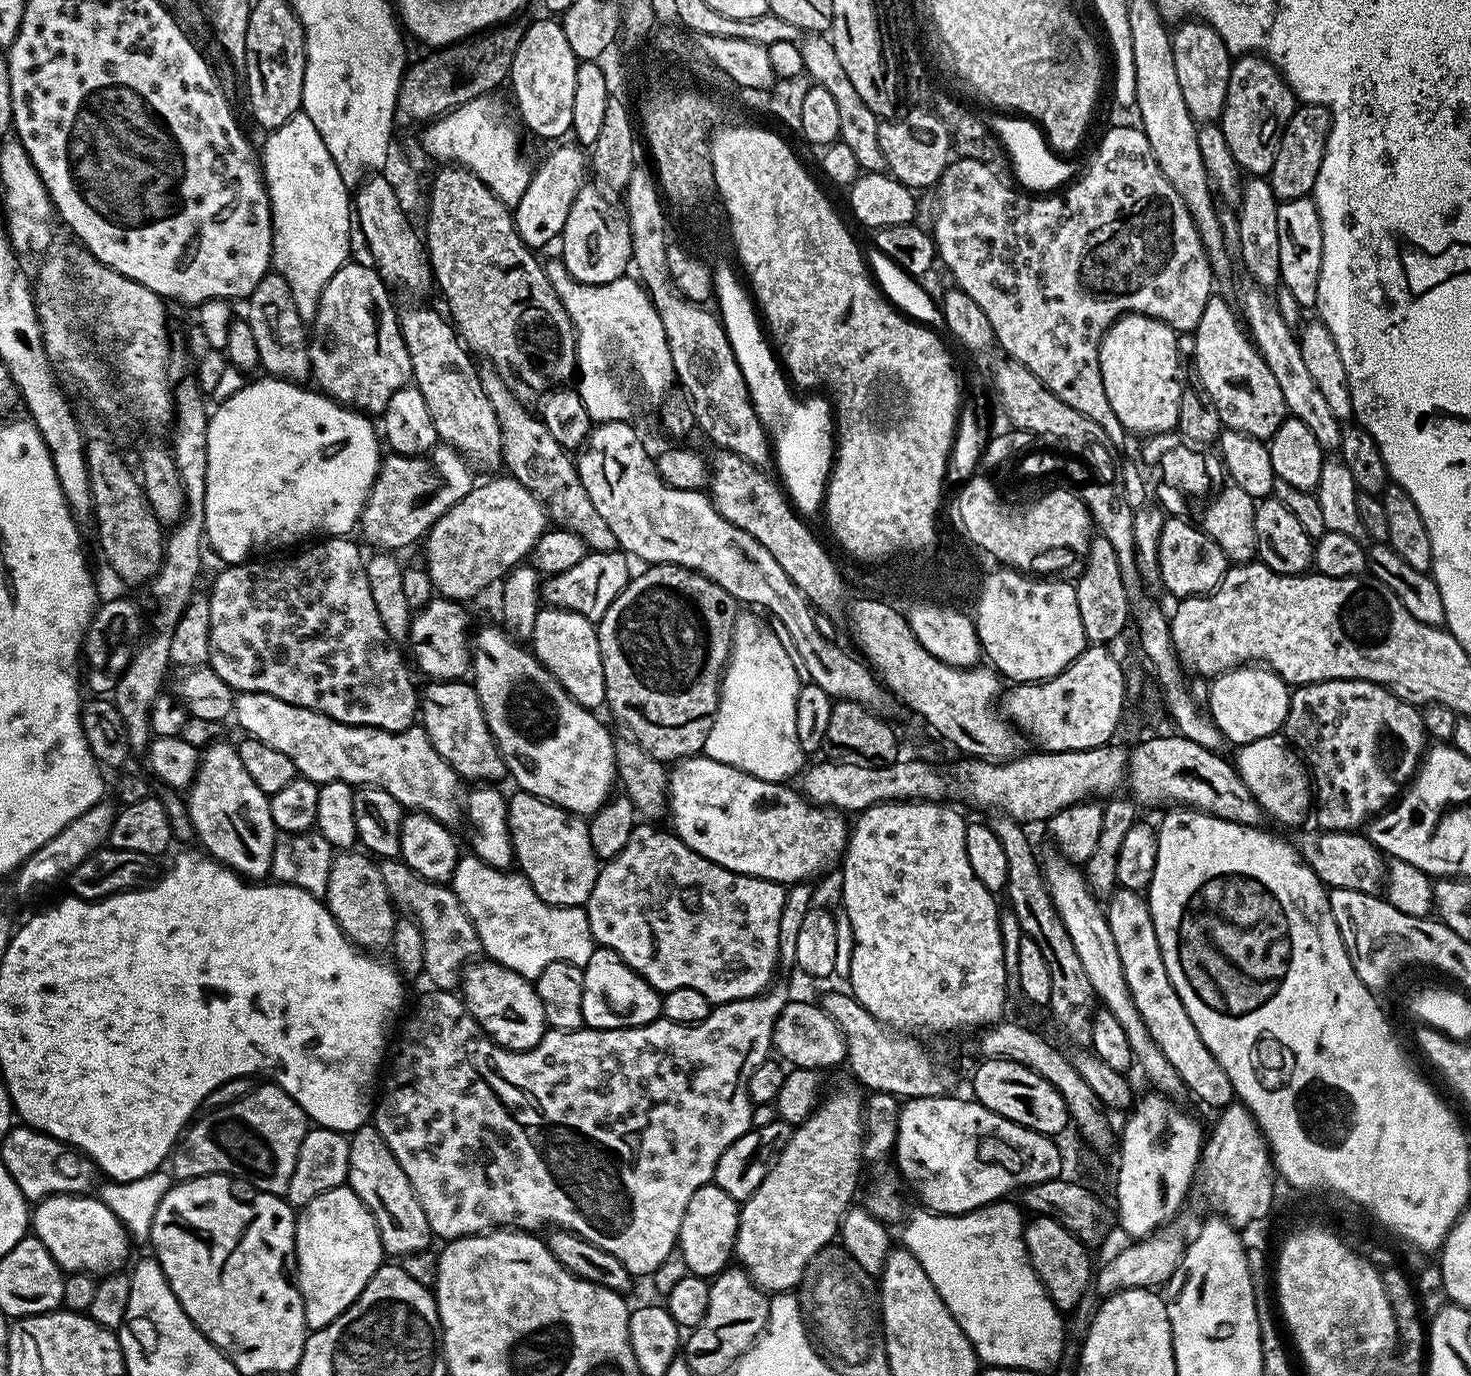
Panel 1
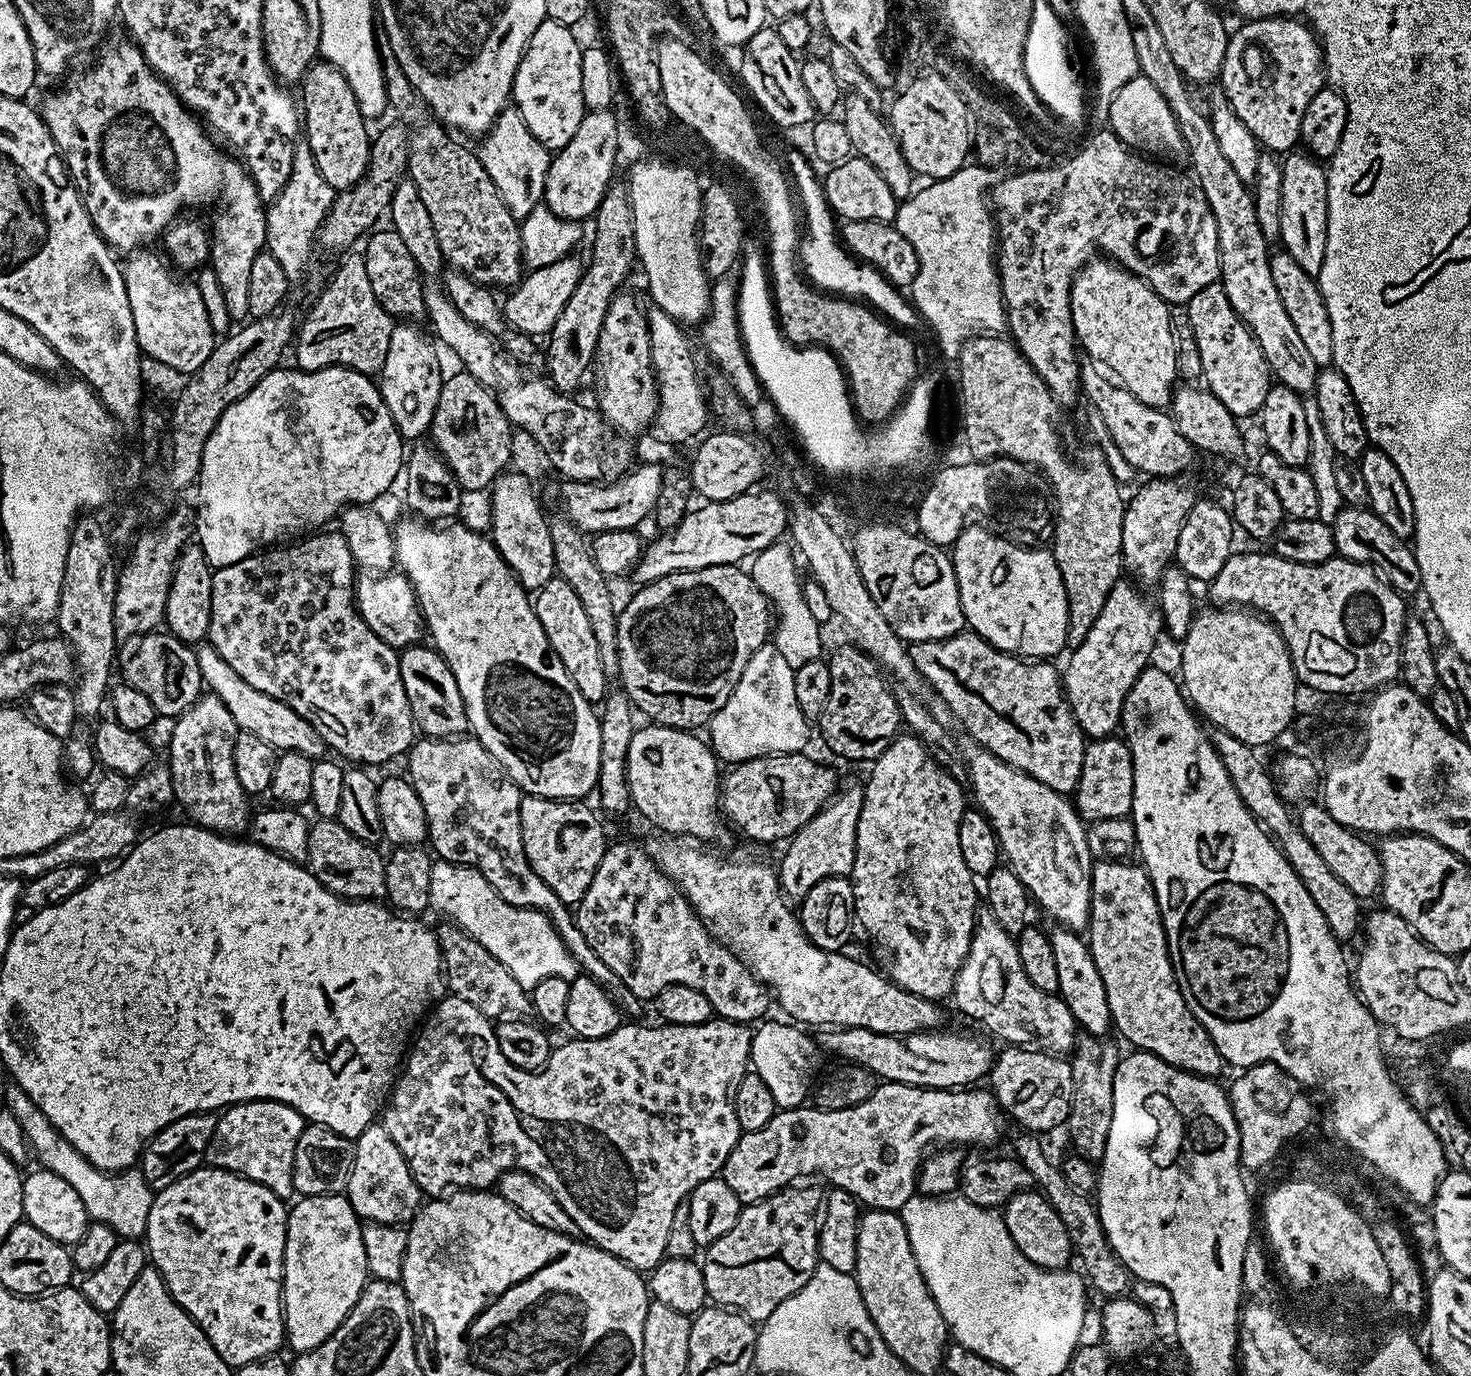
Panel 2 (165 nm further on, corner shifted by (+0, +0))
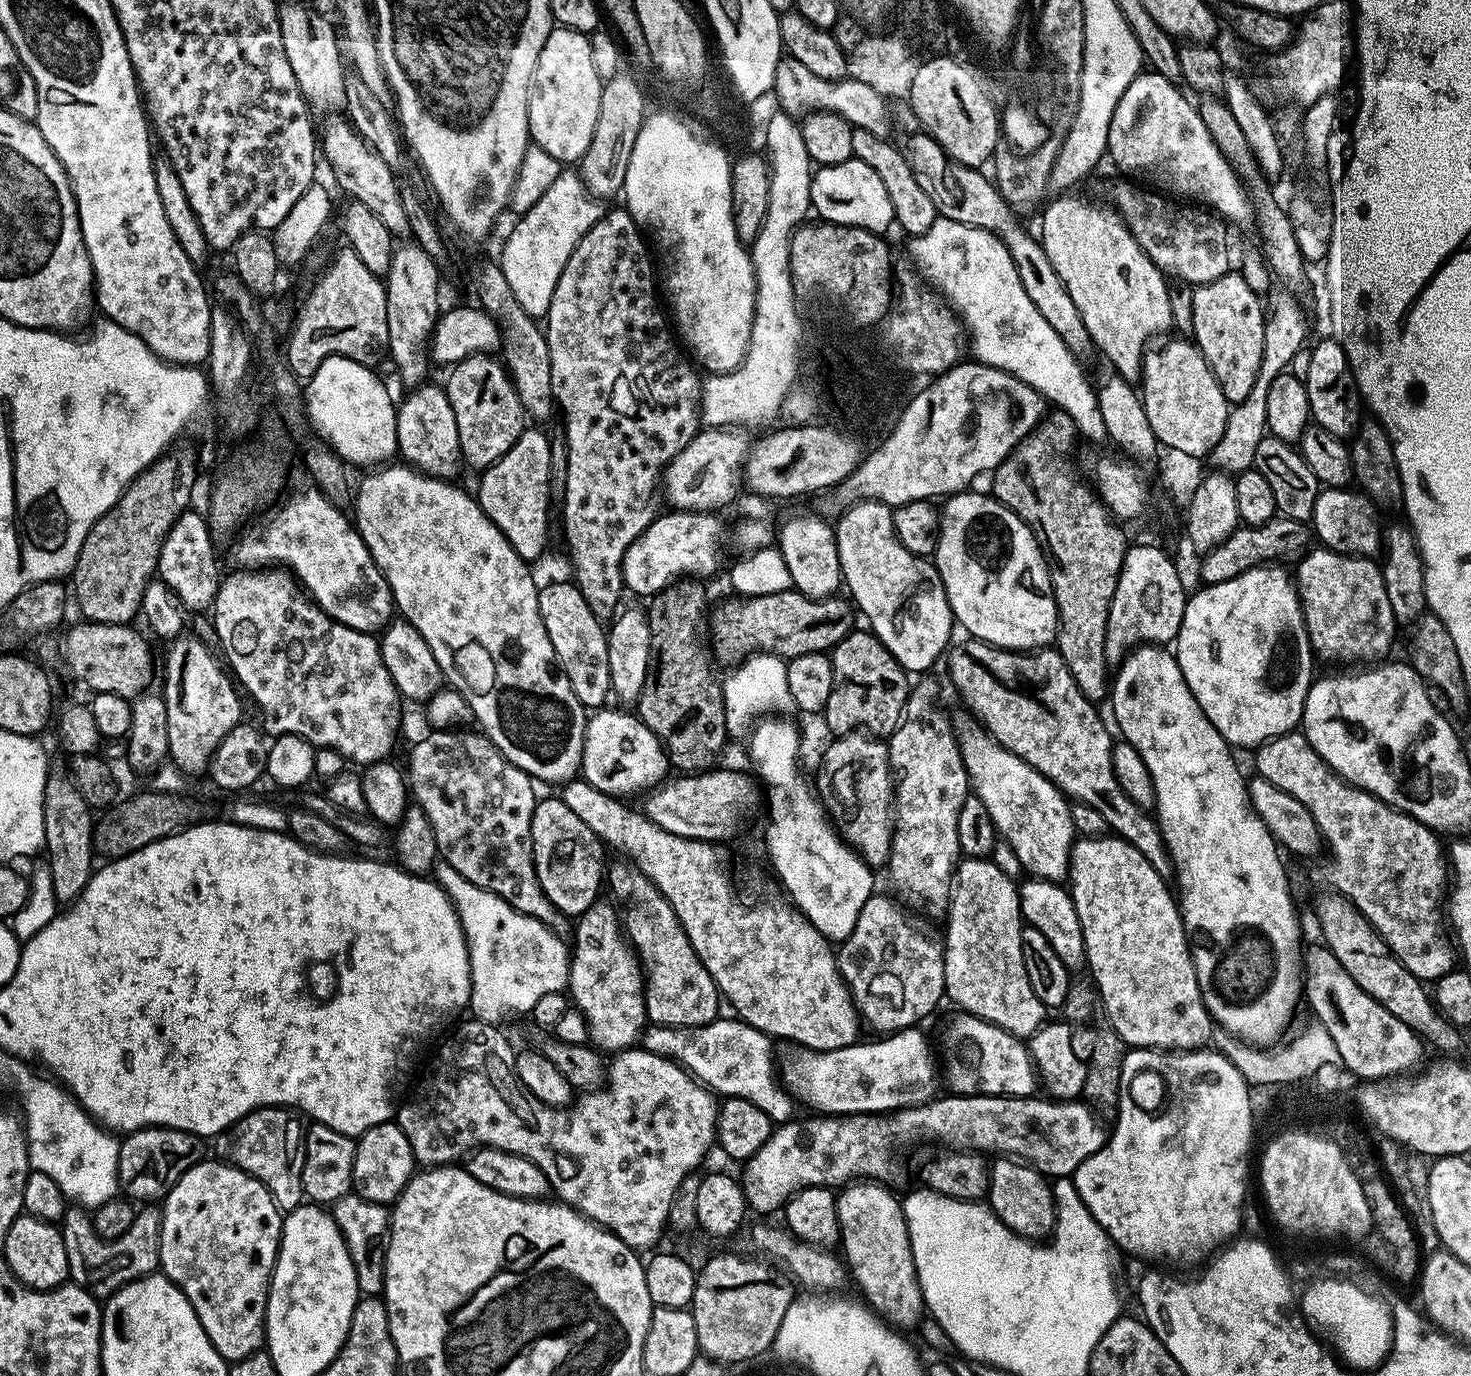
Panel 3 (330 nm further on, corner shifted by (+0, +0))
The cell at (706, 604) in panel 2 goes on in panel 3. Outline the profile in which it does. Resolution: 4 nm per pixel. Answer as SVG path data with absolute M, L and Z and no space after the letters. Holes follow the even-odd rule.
M789 590L778 594L724 600L710 612L711 651L717 661L732 660L731 662L757 652L771 652L773 656L781 658L810 652L827 653L854 628L853 605L847 599L839 600L838 597L839 595L833 594L814 598Z

